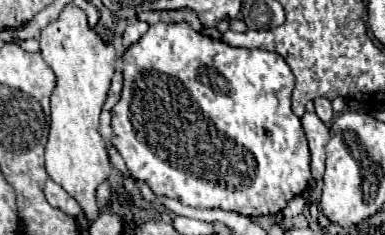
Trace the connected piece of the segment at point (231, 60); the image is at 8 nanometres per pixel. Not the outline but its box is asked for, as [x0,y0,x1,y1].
[111,23,311,215]

